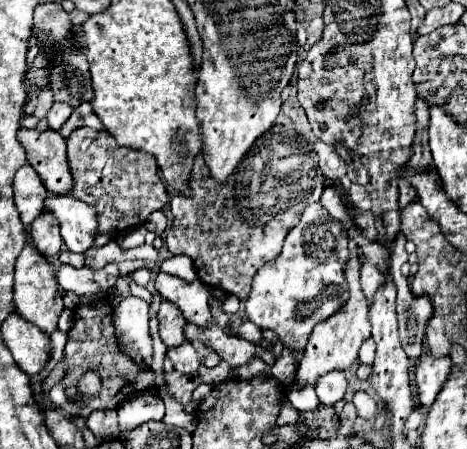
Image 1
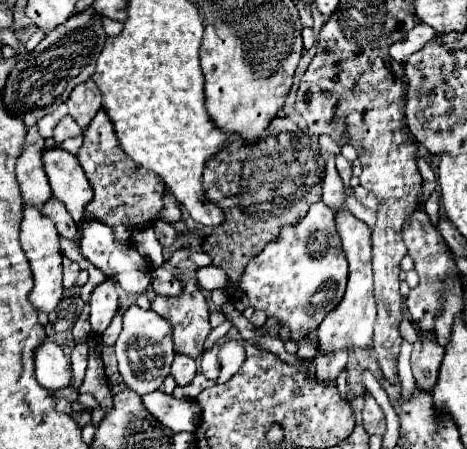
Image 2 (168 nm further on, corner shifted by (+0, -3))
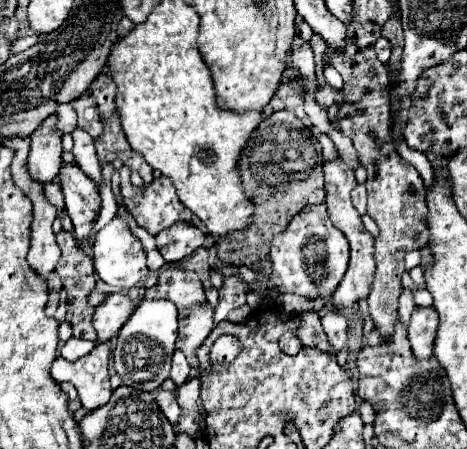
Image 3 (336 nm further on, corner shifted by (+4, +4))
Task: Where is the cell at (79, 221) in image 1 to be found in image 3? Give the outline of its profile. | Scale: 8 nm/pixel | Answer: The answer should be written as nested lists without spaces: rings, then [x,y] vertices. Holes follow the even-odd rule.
[[[114,218],[110,224],[106,224],[94,240],[94,268],[98,272],[98,276],[116,288],[122,290],[130,290],[134,288],[142,278],[148,276],[148,268],[146,268],[146,250],[140,242],[140,238],[136,238],[130,232],[130,226],[124,218]],[[112,232],[112,234],[110,234]]]

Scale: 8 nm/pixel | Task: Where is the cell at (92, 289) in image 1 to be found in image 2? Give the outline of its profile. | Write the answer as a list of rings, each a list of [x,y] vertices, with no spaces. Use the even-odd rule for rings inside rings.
[[[106,277],[100,285],[96,285],[90,293],[88,305],[90,305],[90,325],[96,333],[102,333],[118,309],[116,279]]]

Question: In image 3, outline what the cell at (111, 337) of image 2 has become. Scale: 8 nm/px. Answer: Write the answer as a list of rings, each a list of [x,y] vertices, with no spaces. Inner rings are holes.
[[[112,342],[96,346],[88,356],[78,362],[66,362],[64,358],[54,360],[52,378],[58,382],[72,382],[78,390],[82,408],[92,412],[108,404],[112,396],[110,376],[108,376],[108,356]]]

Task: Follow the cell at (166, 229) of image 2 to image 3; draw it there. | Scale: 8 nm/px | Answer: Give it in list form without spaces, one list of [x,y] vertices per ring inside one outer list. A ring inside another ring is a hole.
[[[174,224],[172,228],[156,234],[156,248],[168,264],[188,258],[202,244],[204,234],[200,232],[200,228],[188,224]]]

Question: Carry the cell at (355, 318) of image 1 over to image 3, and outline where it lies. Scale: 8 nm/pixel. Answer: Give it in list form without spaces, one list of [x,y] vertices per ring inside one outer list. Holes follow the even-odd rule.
[[[342,158],[336,160],[326,160],[324,162],[324,188],[326,188],[326,206],[328,206],[328,216],[332,220],[332,224],[348,238],[350,242],[350,266],[346,276],[342,278],[340,286],[336,288],[332,302],[336,306],[336,310],[344,310],[348,306],[356,306],[362,298],[368,298],[370,292],[370,284],[374,280],[374,238],[366,232],[360,214],[356,212],[356,208],[352,206],[350,200],[350,192],[356,186],[356,178],[354,178],[354,170],[348,168],[348,164]]]

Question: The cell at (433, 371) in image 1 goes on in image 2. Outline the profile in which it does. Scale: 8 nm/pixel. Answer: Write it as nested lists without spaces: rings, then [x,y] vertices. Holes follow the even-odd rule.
[[[420,339],[420,343],[414,345],[412,373],[414,373],[418,389],[422,391],[434,389],[442,359],[444,359],[444,349],[438,345],[436,339]]]

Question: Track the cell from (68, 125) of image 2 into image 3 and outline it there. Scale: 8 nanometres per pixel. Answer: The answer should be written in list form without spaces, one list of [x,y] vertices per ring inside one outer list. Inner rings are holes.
[[[76,128],[76,130],[72,132],[72,138],[74,138],[74,150],[72,150],[72,154],[74,154],[76,166],[78,166],[96,186],[100,186],[100,184],[102,184],[102,166],[100,166],[100,162],[98,162],[92,136],[88,136],[86,132],[82,132],[80,128]]]

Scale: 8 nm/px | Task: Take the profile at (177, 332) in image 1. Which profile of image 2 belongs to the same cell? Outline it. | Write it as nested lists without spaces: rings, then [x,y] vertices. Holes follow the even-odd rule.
[[[200,287],[186,289],[180,299],[154,297],[152,311],[162,315],[172,325],[174,351],[196,359],[202,353],[202,345],[210,333],[208,303],[200,293]]]

